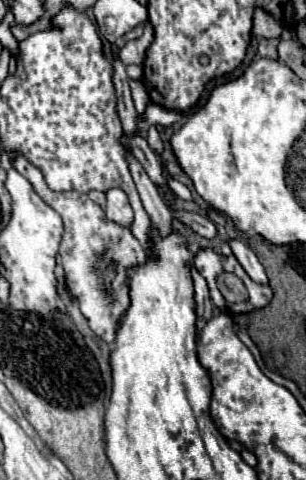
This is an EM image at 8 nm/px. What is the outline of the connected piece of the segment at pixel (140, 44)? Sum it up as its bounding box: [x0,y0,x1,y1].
[119,23,153,65]

